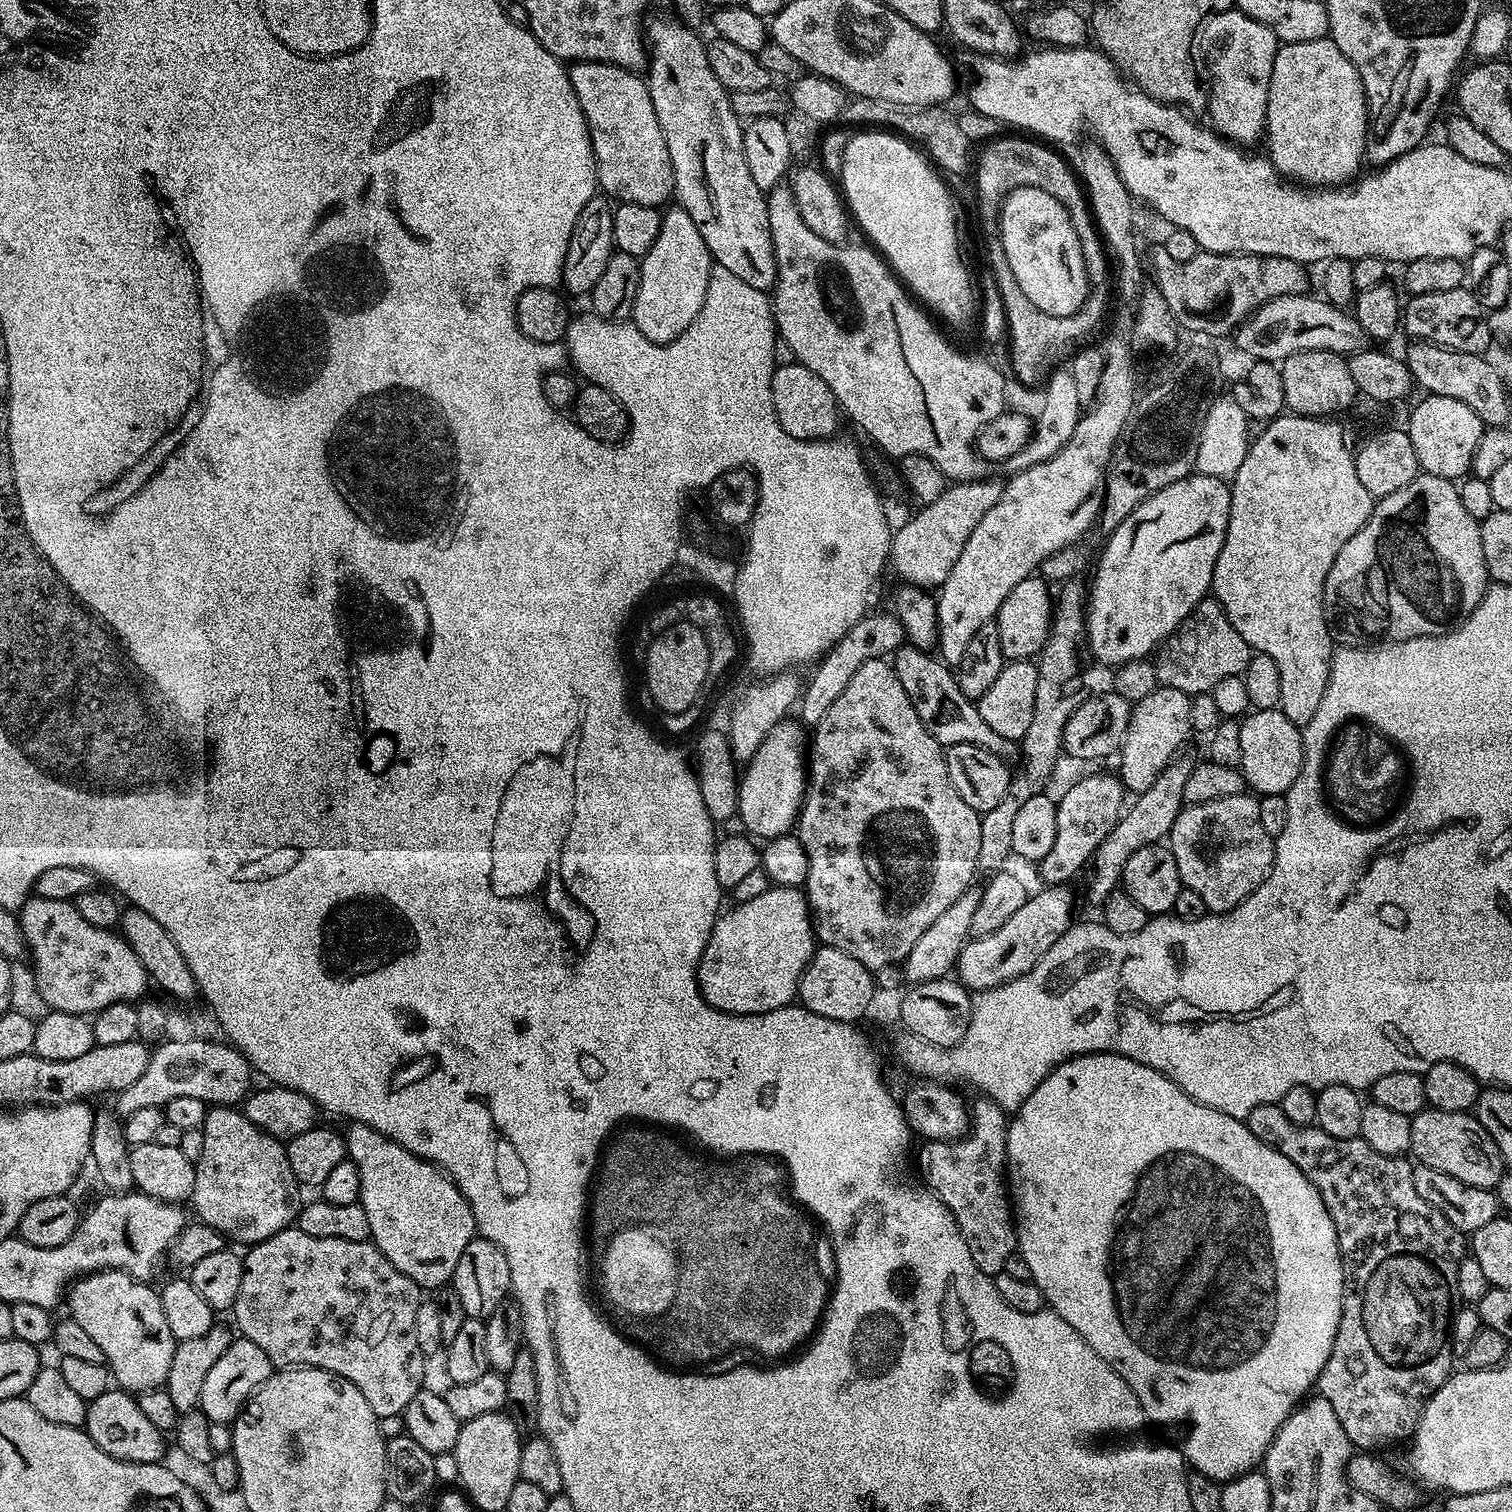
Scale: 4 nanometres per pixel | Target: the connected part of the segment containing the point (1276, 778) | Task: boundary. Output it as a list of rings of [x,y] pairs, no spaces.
[[[1276,708],[1252,710],[1243,717],[1240,737],[1242,758],[1239,770],[1244,775],[1245,785],[1260,796],[1284,796],[1304,765],[1304,737],[1301,729]]]

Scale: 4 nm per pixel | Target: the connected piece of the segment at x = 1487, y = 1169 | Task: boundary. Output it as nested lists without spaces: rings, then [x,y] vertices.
[[[1425,1107],[1417,1116],[1411,1117],[1411,1151],[1424,1164],[1432,1167],[1433,1173],[1444,1172],[1447,1176],[1466,1182],[1466,1186],[1495,1189],[1505,1175],[1504,1158],[1501,1156],[1494,1138],[1478,1122],[1475,1115],[1468,1112],[1447,1112],[1441,1108]]]

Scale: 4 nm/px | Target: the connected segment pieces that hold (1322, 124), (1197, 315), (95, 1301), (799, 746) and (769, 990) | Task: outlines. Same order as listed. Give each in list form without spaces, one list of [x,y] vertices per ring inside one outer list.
[[[1328,38],[1277,47],[1268,91],[1266,152],[1281,177],[1291,178],[1304,186],[1312,186],[1317,182],[1336,186],[1351,181],[1361,171],[1360,160],[1362,164],[1367,138],[1368,104],[1364,101],[1360,75],[1346,54],[1342,54],[1342,50],[1338,50],[1338,46]]]
[[[1156,244],[1146,260],[1152,263],[1152,272],[1156,275],[1154,287],[1166,298],[1173,316],[1181,325],[1193,328],[1196,332],[1205,332],[1208,338],[1227,337],[1247,316],[1279,296],[1298,296],[1309,291],[1305,265],[1290,258],[1277,256],[1250,256],[1238,252],[1197,251],[1197,256],[1189,260],[1175,260],[1162,245]]]
[[[105,1270],[79,1277],[66,1292],[70,1319],[102,1349],[111,1379],[132,1394],[161,1387],[167,1381],[178,1343],[166,1326],[159,1291],[148,1287],[152,1286],[133,1280],[123,1270]]]
[[[781,722],[773,726],[757,752],[747,761],[740,780],[741,820],[753,837],[771,838],[785,835],[795,825],[806,791],[806,736],[799,723]]]
[[[769,886],[764,894],[758,895],[758,898],[737,903],[727,912],[728,909],[723,914],[717,916],[716,925],[712,927],[712,933],[708,939],[708,945],[700,953],[700,965],[696,968],[696,980],[700,984],[701,996],[703,996],[710,1007],[718,1009],[719,1012],[730,1012],[733,1016],[757,1016],[770,1010],[789,1007],[797,999],[800,976],[804,973],[804,969],[808,967],[808,961],[812,959],[814,951],[814,925],[805,893],[800,888]]]

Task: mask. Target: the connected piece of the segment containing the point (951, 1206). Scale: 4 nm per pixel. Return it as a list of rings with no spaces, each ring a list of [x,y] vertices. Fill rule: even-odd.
[[[979,1099],[971,1101],[967,1135],[958,1140],[934,1141],[923,1145],[920,1172],[924,1175],[923,1183],[952,1212],[966,1246],[970,1246],[970,1254],[978,1270],[995,1278],[1004,1271],[1006,1258],[1013,1256],[1018,1248],[1014,1209],[1006,1187],[1010,1120],[1005,1109],[999,1108],[993,1100]]]

